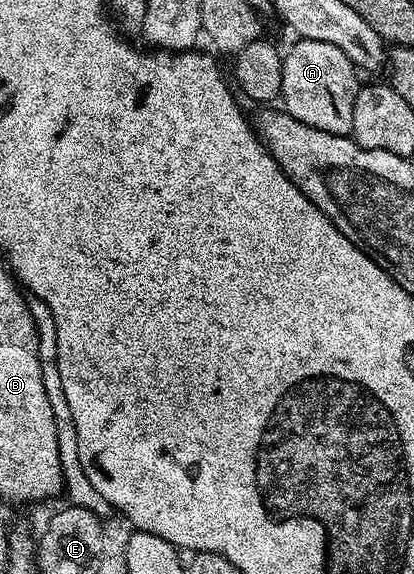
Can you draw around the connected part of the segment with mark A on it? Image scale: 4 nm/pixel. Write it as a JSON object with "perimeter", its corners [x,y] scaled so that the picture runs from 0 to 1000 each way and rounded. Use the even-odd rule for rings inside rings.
{"perimeter":[[[715,68],[684,94],[681,152],[674,174],[681,188],[710,207],[739,214],[749,221],[768,221],[768,228],[797,228],[819,239],[838,239],[855,221],[855,172],[865,153],[865,122],[850,106],[807,82],[807,75],[778,75],[768,68]]]}

